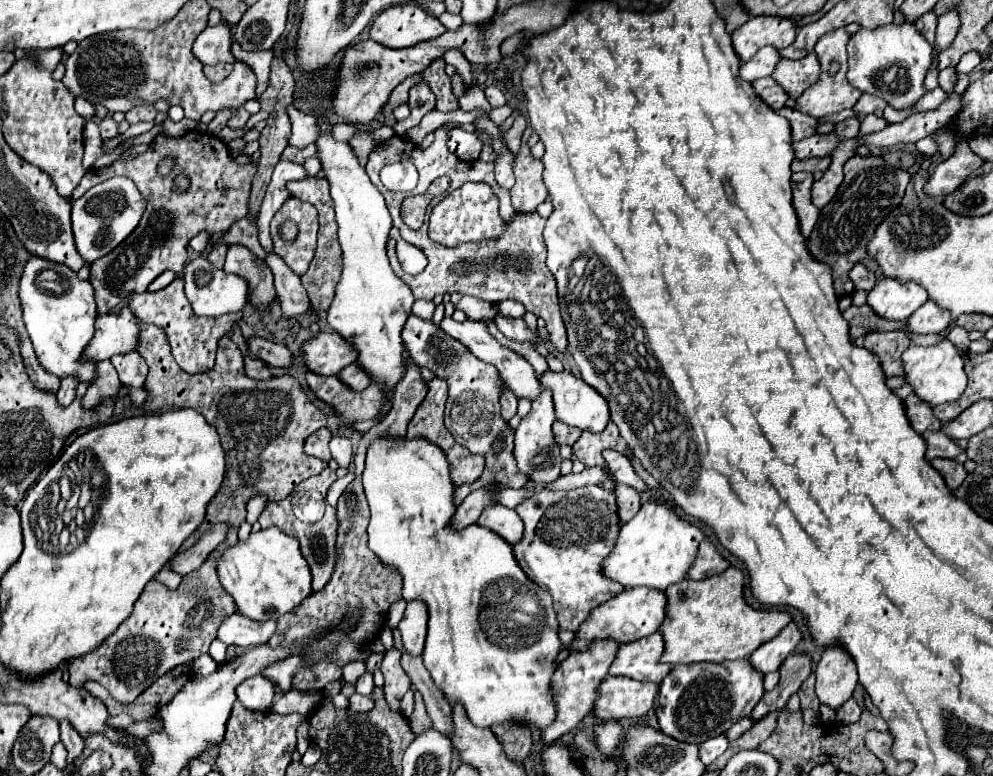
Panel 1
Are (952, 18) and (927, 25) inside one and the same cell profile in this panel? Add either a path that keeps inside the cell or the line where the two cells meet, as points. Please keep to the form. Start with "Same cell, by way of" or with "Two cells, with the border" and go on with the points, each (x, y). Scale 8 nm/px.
Two cells, with the border (938, 16), (937, 31), (935, 34), (935, 42), (937, 43), (938, 51)

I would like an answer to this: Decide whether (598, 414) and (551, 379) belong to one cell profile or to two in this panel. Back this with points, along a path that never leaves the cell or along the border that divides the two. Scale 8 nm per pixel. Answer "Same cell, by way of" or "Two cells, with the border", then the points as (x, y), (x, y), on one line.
Same cell, by way of (565, 406)

